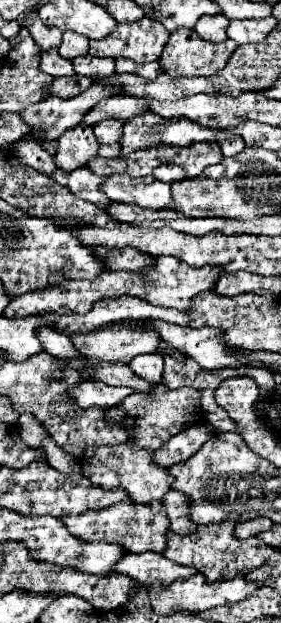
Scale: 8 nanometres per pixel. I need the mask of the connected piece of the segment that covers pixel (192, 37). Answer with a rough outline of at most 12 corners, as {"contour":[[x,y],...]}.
{"contour":[[193,29],[171,33],[159,57],[171,77],[209,77],[237,45]]}

